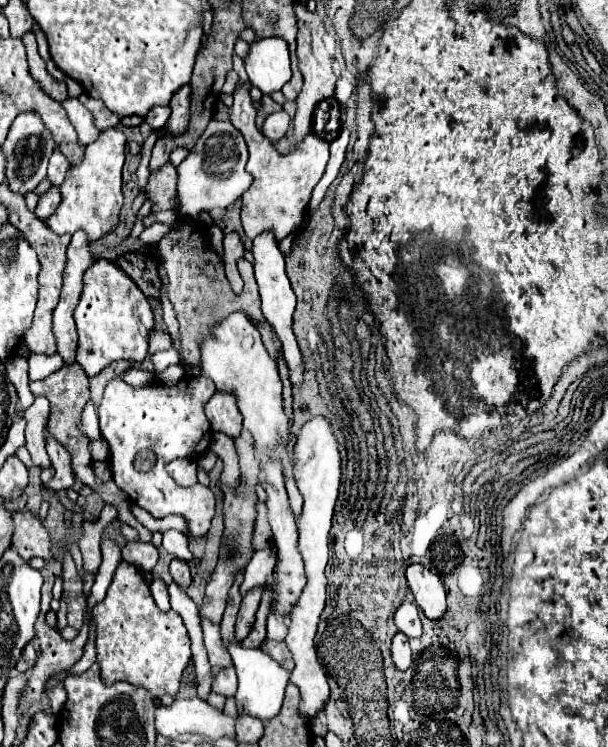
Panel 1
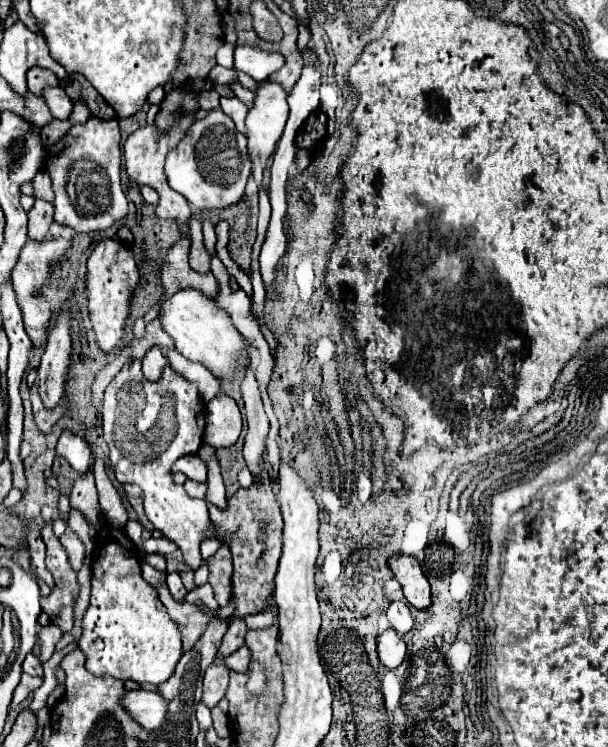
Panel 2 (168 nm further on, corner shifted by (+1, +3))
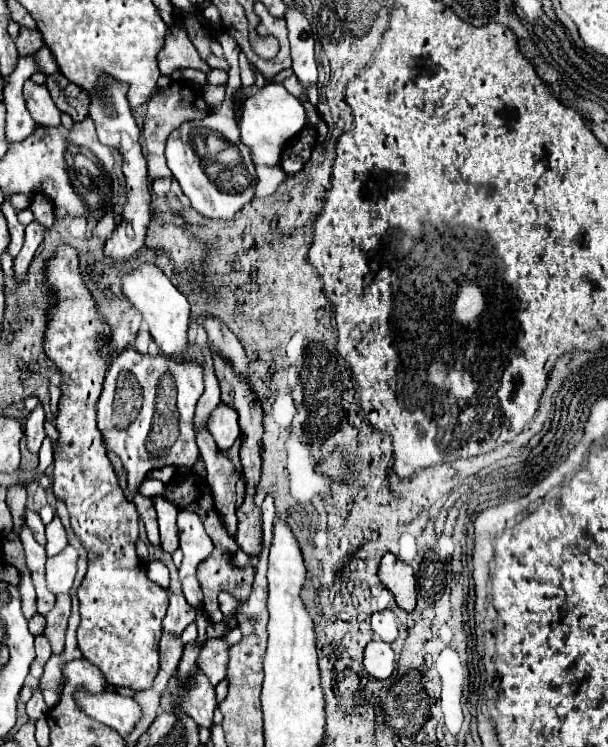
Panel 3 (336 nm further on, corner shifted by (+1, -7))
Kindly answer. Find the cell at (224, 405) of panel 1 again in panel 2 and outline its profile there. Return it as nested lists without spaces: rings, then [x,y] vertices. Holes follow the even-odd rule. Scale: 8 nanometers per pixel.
[[[218,394],[206,404],[206,428],[204,428],[204,444],[214,448],[236,444],[242,430],[242,416],[238,404],[226,396]]]

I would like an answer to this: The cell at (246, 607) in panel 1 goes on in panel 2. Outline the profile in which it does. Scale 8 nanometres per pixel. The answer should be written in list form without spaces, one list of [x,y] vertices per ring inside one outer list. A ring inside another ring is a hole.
[[[236,618],[230,622],[224,638],[222,638],[222,644],[218,648],[218,654],[222,656],[230,656],[232,652],[236,652],[238,648],[244,646],[244,634],[246,634],[246,624],[244,624],[244,618]]]

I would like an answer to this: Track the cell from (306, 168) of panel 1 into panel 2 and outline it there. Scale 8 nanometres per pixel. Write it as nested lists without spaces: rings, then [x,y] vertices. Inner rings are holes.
[[[220,98],[220,108],[224,114],[228,114],[234,120],[234,124],[240,132],[246,132],[244,130],[244,118],[246,118],[248,106],[244,102],[240,102],[238,98]]]

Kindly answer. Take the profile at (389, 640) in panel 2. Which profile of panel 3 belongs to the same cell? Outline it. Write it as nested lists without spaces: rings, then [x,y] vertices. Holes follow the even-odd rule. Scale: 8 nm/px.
[[[372,640],[366,646],[364,668],[370,676],[374,676],[376,680],[386,680],[392,676],[394,666],[396,666],[396,660],[394,660],[394,650],[390,644],[382,640]]]

